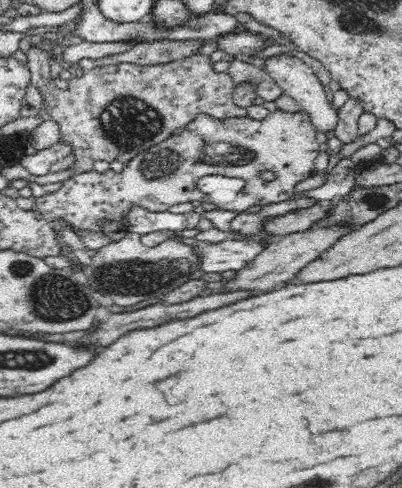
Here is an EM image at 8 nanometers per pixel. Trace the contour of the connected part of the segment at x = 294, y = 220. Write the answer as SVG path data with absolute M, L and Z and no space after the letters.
M317 203L312 208L306 208L306 210L300 210L300 212L290 212L286 216L272 218L268 222L264 220L264 229L270 233L270 236L280 237L288 233L306 231L312 228L328 211L322 211Z

